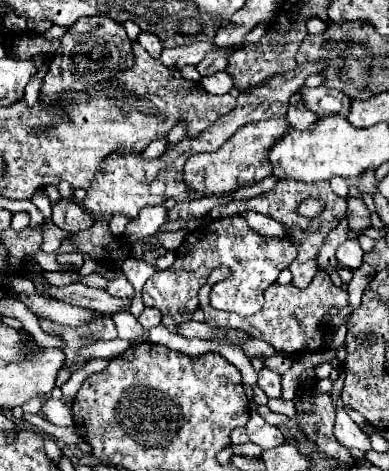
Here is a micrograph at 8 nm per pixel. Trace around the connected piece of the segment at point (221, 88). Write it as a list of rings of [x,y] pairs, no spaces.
[[[220,71],[212,77],[202,77],[200,79],[202,87],[208,91],[208,93],[216,93],[216,95],[224,95],[228,93],[232,87],[234,87],[234,77],[228,73],[228,71]]]

